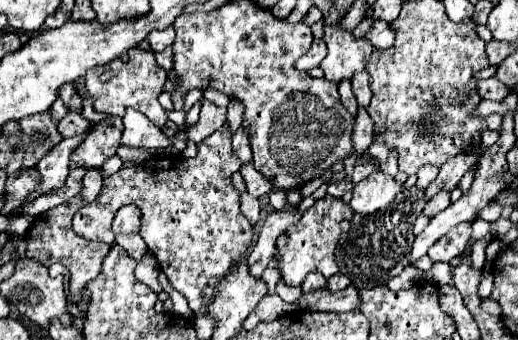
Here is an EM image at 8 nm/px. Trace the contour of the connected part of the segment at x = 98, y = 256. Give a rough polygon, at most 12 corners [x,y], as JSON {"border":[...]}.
{"border":[[87,168],[83,190],[27,230],[27,256],[63,264],[71,298],[101,272],[109,244],[81,238],[71,216],[95,200],[101,170]]}

